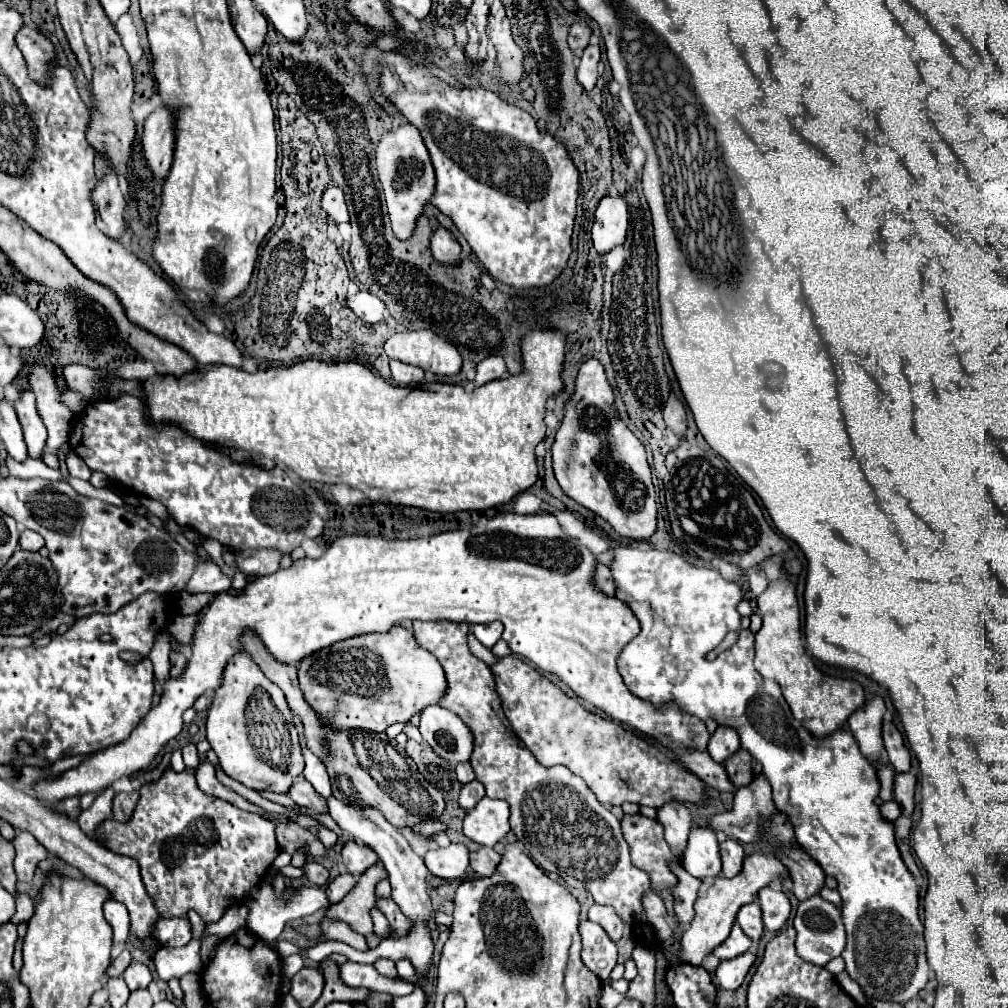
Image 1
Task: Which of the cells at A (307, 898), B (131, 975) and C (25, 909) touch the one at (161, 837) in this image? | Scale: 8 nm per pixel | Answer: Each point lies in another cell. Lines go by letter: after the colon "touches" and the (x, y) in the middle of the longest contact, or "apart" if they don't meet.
A: touches (251, 890)
B: apart
C: apart

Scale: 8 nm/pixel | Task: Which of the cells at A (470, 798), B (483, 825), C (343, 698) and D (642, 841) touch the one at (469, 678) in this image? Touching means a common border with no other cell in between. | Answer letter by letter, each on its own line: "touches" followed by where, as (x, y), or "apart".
A: touches (482, 784)
B: touches (508, 807)
C: touches (437, 661)
D: touches (630, 856)

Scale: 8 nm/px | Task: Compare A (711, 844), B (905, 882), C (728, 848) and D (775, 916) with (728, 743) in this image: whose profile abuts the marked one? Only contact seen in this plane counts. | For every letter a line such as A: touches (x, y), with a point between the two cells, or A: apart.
A: apart
B: touches (735, 731)
C: apart
D: apart

